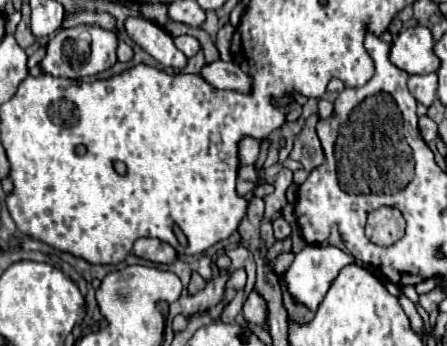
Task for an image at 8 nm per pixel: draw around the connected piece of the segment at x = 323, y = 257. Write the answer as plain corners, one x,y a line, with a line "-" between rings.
319,244
319,246
305,246
293,260
291,268
281,276
281,280
287,286
287,292
297,304
307,306
309,310
317,310
321,300
325,298
331,282
337,278
343,266
355,264
355,258
351,254
345,254
343,250
329,246
329,244

